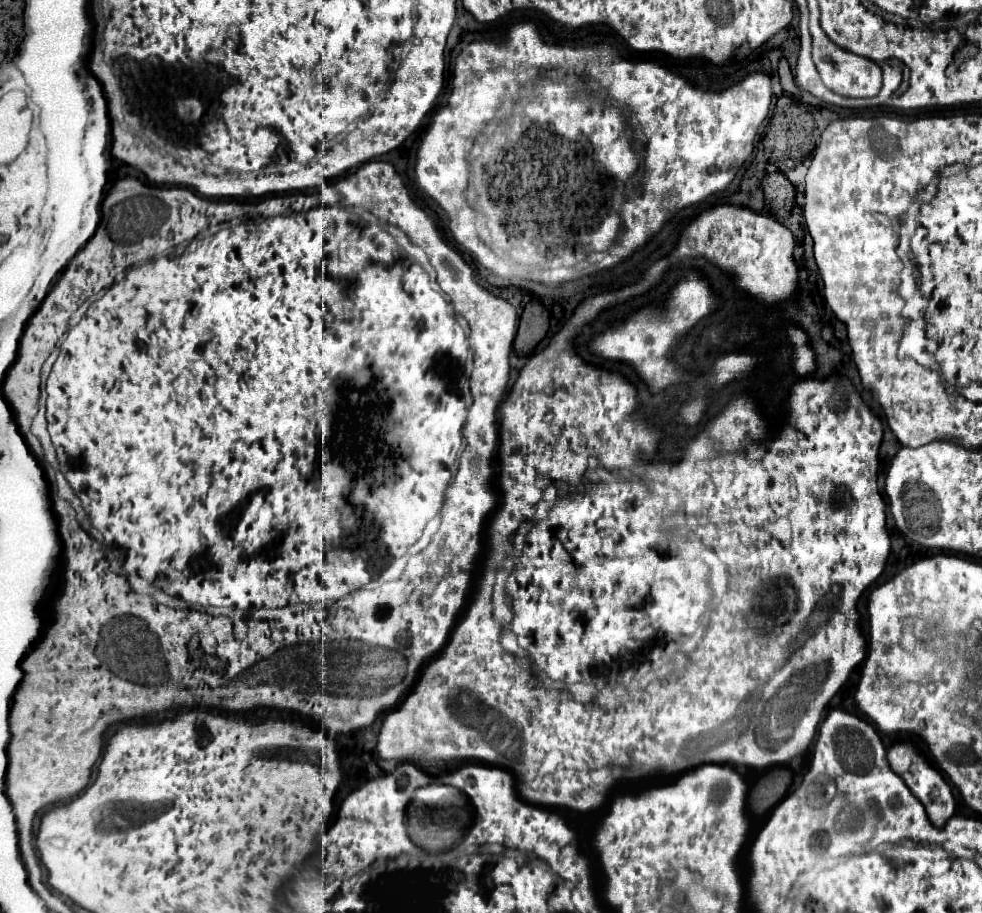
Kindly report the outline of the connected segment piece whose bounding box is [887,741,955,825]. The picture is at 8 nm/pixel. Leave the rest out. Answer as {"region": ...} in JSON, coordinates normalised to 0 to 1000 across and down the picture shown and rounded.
{"region":[[[918,812],[918,814],[911,814],[905,825],[903,825],[903,831],[909,840],[909,844],[913,849],[918,849],[918,853],[922,853],[922,858],[928,862],[930,871],[934,871],[934,875],[938,875],[938,880],[942,882],[944,886],[944,893],[946,897],[950,897],[952,904],[960,904],[973,888],[973,875],[970,875],[970,869],[968,869],[968,862],[964,860],[964,855],[960,853],[960,849],[950,842],[950,838],[946,836],[944,827],[938,825],[938,820],[928,814],[928,812]]]}

